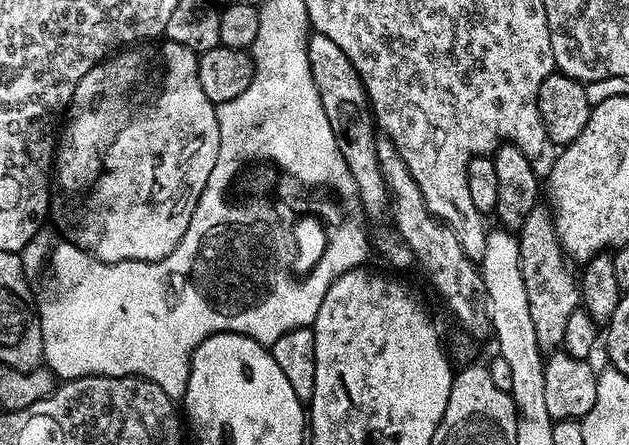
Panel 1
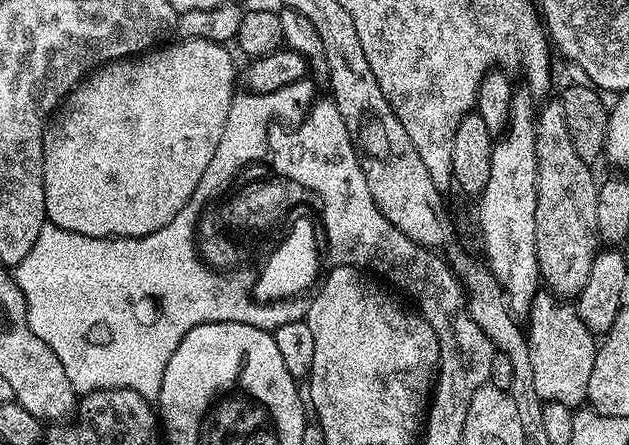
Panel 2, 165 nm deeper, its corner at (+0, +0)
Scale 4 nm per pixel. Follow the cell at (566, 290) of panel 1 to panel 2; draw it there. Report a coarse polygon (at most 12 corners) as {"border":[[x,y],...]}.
{"border":[[553,98],[536,117],[534,242],[543,287],[580,295],[598,180]]}

